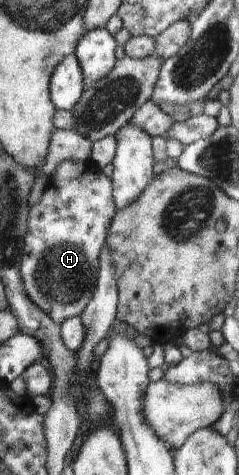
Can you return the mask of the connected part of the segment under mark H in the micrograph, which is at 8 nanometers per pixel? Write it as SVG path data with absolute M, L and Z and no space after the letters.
M64 159L56 168L42 196L29 208L27 233L23 244L20 276L28 298L43 310L52 322L61 325L70 317L79 317L90 302L97 285L99 254L108 239L110 223L116 206L112 202L112 182L91 160L68 161Z

